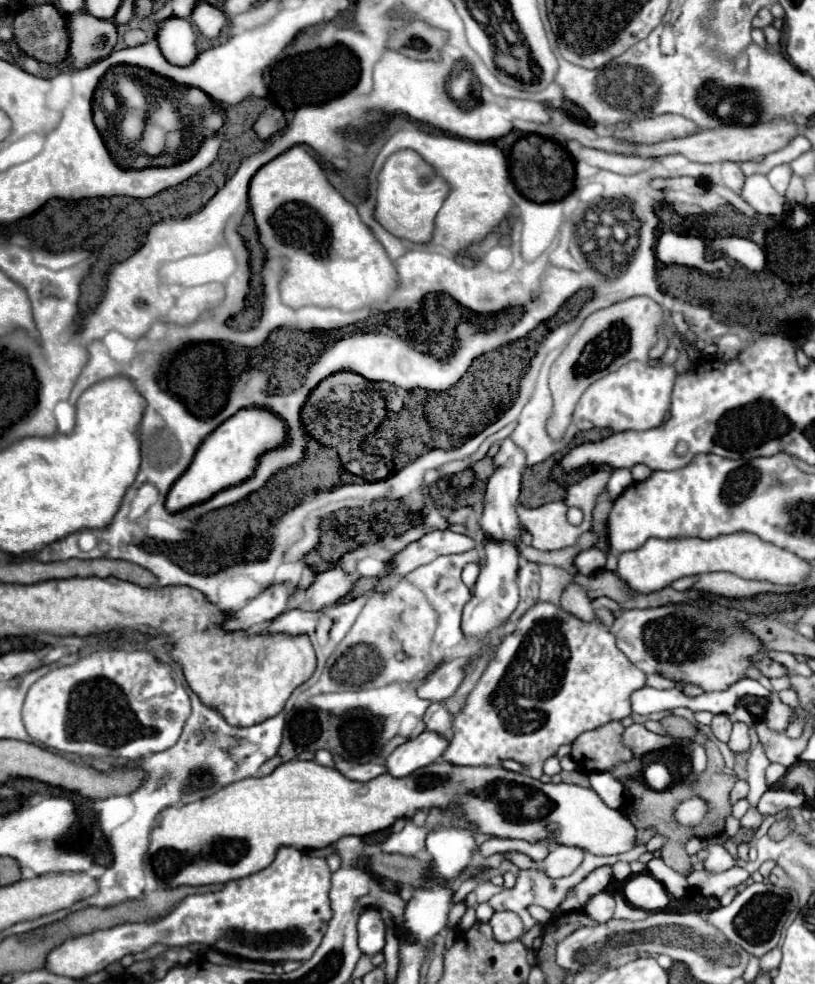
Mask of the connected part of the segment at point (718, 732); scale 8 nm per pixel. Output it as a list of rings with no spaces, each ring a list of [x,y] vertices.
[[[715,715],[713,719],[715,719],[715,721],[711,723],[713,735],[715,735],[719,741],[727,743],[727,741],[729,741],[729,733],[731,733],[731,721],[725,719],[725,715]]]

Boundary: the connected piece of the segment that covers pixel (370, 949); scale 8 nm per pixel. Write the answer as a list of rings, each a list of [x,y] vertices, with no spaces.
[[[367,909],[359,917],[359,949],[365,955],[375,955],[383,951],[385,945],[385,925],[377,909]]]

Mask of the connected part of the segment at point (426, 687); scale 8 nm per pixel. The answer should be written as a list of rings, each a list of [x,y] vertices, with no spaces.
[[[459,657],[449,663],[439,665],[427,677],[427,681],[417,689],[417,695],[427,701],[443,701],[443,699],[451,697],[463,681],[463,661],[467,661],[467,659]]]

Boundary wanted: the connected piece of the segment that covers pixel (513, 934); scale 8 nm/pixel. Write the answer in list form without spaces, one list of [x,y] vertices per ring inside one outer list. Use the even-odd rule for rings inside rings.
[[[501,911],[501,913],[495,913],[491,919],[489,919],[491,927],[493,927],[493,937],[499,941],[499,943],[507,943],[507,941],[515,941],[523,935],[523,923],[519,919],[517,913],[513,911]]]

